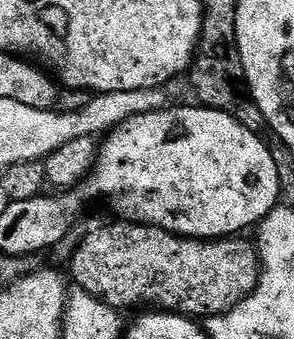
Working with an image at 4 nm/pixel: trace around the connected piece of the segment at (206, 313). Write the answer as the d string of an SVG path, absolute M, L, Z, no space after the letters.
M116 222L120 224L108 224L105 228L96 228L80 245L76 248L76 253L72 256L72 276L76 279L75 287L81 292L88 292L94 298L98 298L104 304L117 310L124 308L136 308L139 304L148 304L152 310L175 310L179 315L189 318L207 318L217 316L223 312L228 312L234 306L238 306L247 298L260 283L260 273L262 265L260 254L255 243L247 244L244 238L225 238L223 240L192 240L189 236L176 236L173 232L167 232L161 228L151 228L148 224L137 224L135 222Z

